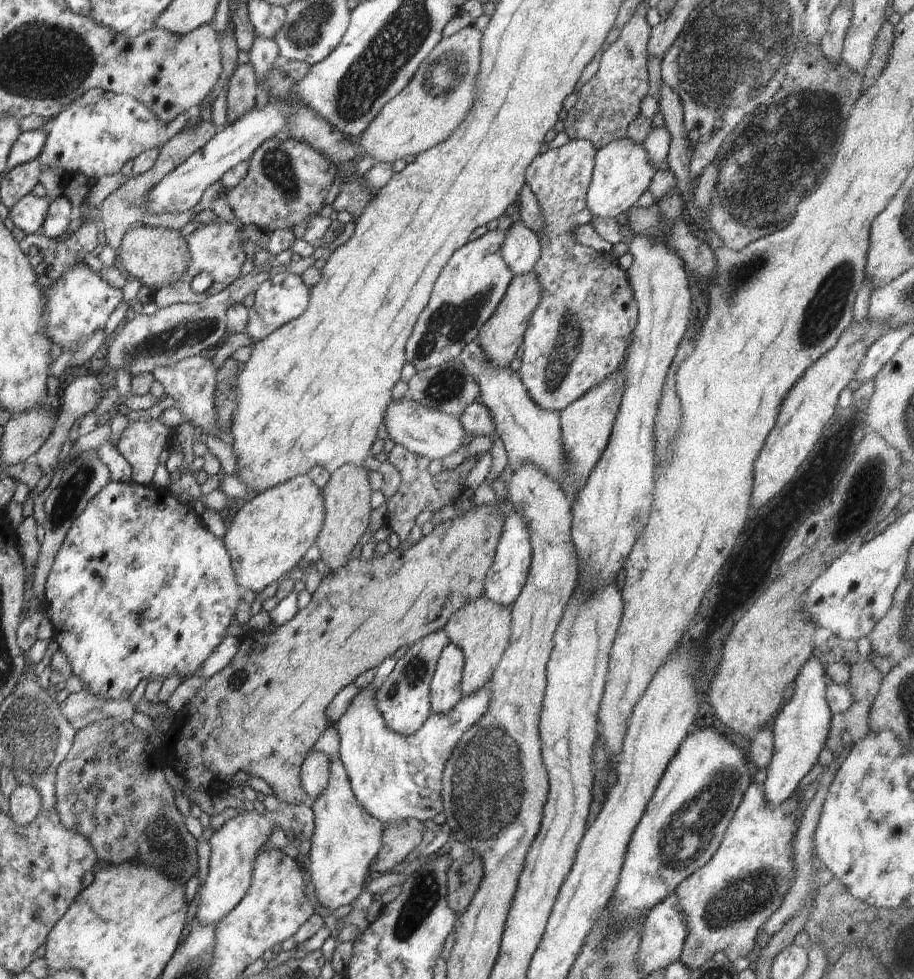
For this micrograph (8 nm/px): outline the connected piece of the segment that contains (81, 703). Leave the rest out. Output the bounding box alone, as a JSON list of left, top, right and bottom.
[59,690,136,731]

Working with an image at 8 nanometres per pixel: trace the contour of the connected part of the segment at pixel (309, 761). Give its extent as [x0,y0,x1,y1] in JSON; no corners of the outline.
[300,752,330,800]

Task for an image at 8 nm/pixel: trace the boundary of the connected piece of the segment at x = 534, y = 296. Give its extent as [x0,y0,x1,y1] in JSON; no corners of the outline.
[478,269,542,368]

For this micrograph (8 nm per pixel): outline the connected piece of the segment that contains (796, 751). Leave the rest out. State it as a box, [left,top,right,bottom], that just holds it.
[763,650,831,806]

